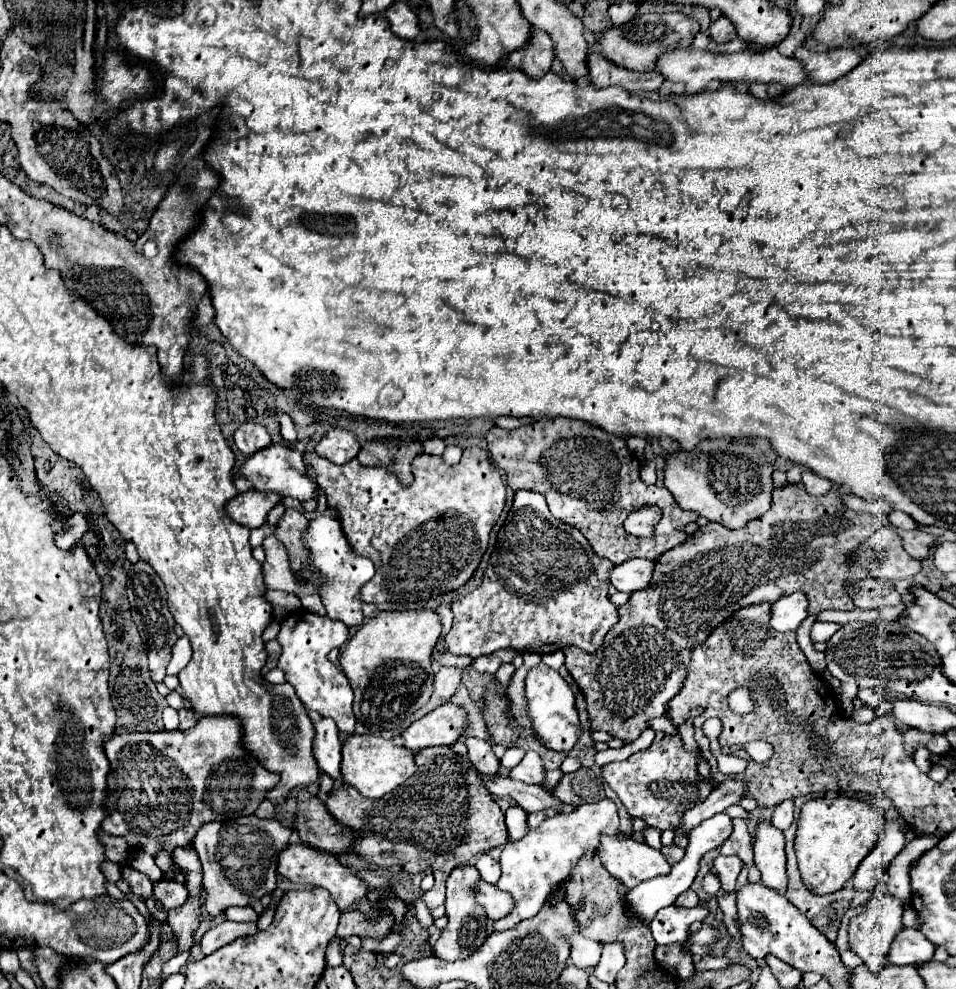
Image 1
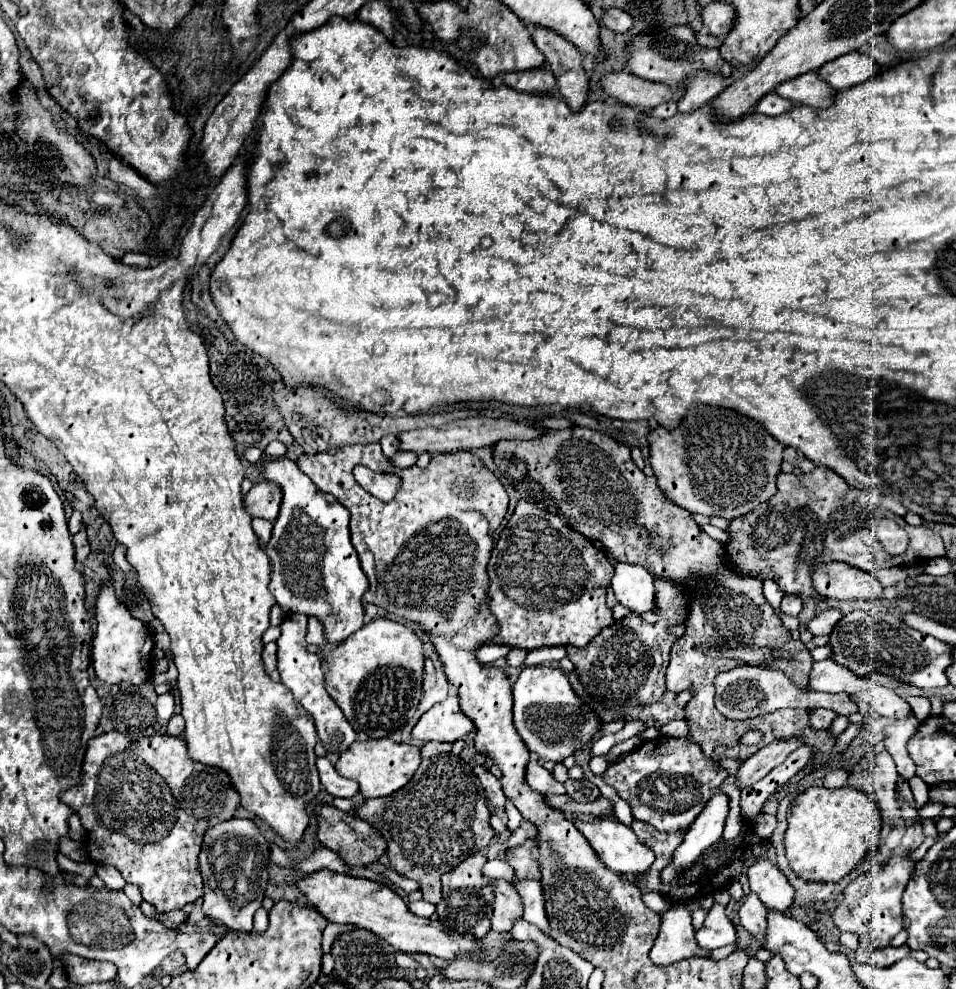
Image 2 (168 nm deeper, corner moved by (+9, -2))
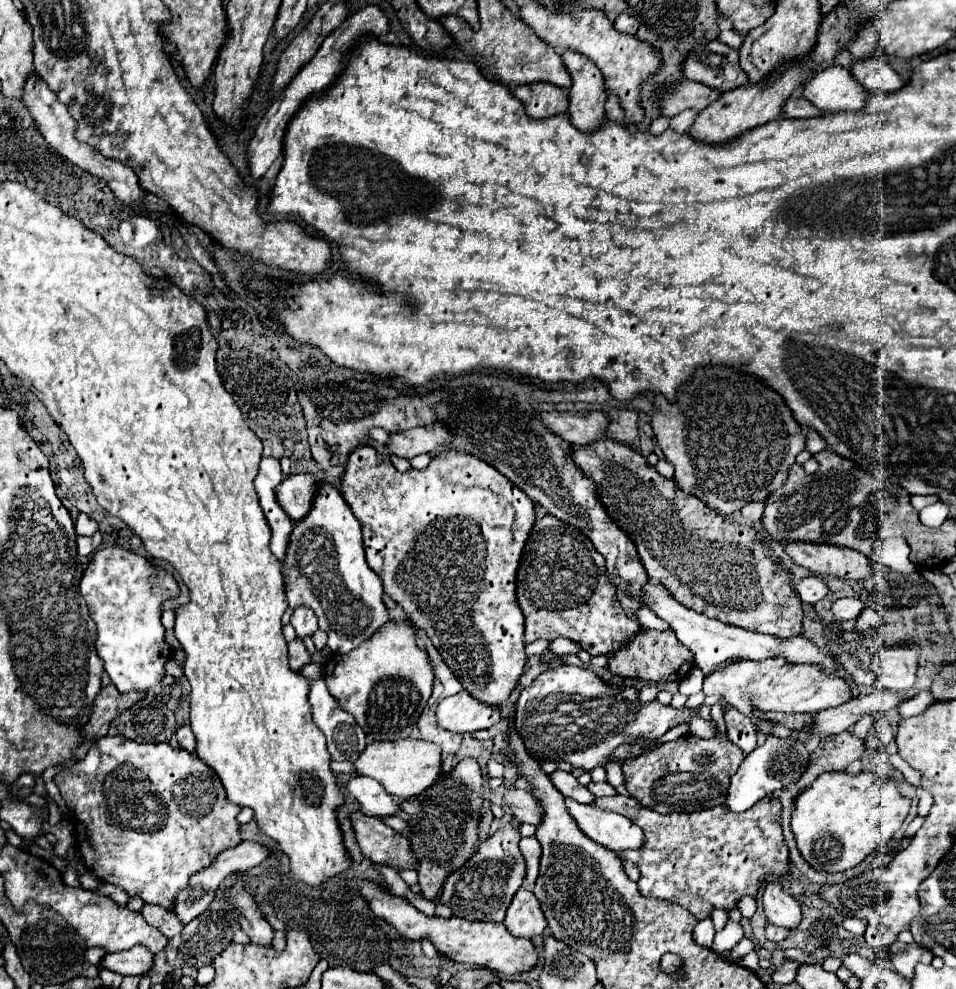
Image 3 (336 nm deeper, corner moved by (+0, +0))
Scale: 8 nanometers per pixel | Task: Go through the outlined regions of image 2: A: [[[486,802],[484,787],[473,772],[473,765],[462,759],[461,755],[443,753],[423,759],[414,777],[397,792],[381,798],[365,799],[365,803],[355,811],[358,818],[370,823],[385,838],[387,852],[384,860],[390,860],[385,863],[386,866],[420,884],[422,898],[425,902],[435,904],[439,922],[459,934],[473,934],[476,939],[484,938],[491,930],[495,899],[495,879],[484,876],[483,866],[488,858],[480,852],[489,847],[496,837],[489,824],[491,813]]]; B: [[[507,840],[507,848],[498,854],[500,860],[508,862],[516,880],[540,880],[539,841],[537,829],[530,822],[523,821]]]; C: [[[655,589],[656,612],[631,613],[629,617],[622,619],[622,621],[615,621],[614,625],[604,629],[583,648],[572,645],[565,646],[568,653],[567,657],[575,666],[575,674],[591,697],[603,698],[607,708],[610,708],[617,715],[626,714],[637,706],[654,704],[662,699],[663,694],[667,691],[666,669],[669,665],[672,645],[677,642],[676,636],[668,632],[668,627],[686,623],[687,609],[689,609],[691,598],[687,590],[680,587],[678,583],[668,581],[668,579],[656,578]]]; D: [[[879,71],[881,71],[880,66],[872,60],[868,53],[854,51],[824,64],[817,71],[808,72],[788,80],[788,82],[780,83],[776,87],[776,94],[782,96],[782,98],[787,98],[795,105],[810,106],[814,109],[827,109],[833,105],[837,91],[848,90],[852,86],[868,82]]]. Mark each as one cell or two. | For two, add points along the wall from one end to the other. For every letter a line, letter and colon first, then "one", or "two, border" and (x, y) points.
A: two, border (479, 852), (468, 855), (453, 870), (447, 871), (440, 878), (440, 898), (437, 904)
B: two, border (535, 838), (526, 839), (515, 848), (508, 849)
C: one
D: two, border (817, 71), (833, 89), (837, 90)

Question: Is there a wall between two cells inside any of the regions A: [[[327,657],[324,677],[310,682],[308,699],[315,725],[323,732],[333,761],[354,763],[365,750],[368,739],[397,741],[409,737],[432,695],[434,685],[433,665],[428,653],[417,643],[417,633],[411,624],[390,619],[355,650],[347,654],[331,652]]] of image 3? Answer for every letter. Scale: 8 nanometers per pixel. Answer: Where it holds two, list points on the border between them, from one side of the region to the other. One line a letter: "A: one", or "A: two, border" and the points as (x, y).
A: two, border (324, 677), (323, 679), (329, 693), (352, 716), (367, 739)

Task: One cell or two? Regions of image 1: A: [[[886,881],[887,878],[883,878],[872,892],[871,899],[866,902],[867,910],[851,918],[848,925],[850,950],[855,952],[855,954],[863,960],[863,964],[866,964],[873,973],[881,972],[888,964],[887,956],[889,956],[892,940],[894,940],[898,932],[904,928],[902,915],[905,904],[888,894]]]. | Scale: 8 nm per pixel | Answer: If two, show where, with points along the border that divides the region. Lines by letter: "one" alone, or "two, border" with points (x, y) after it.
A: one

